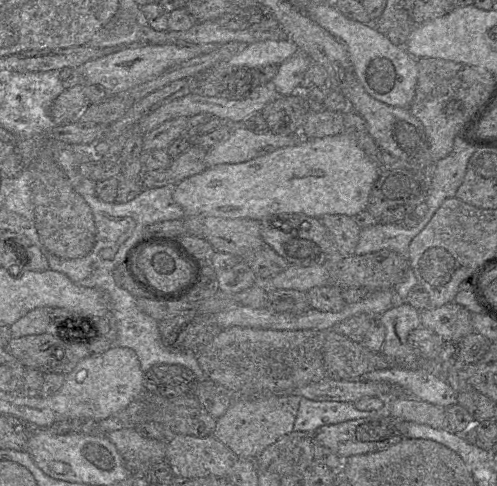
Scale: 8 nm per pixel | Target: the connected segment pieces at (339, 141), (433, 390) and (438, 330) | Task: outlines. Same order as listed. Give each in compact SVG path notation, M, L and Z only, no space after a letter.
M343 132L338 135L326 136L323 138L315 138L308 140L301 140L293 146L283 147L276 149L272 152L264 154L262 156L256 157L249 161L243 163L234 164L219 164L213 167L205 169L203 172L188 177L172 188L172 196L174 201L180 205L184 211L185 215L210 215L222 218L230 219L252 219L260 221L263 218L278 214L302 214L305 216L320 219L327 214L341 214L350 217L355 217L357 214L363 212L367 209L369 196L371 190L379 178L380 167L378 164L370 158L365 151L358 145L351 133Z
M394 366L366 373L362 379L391 384L406 395L444 409L458 403L458 392L446 381L424 369Z
M455 301L420 311L421 326L433 331L444 341L459 342L473 332L471 313Z

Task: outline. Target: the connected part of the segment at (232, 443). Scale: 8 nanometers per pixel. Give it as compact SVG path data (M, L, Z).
M302 396L237 397L217 419L213 436L232 450L238 458L254 460L265 448L292 432Z

